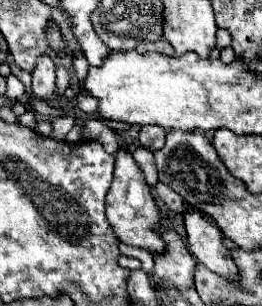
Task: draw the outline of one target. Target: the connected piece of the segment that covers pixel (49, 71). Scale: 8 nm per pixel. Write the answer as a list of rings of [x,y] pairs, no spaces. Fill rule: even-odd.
[[[49,55],[39,57],[37,67],[31,75],[33,75],[33,81],[31,81],[33,95],[49,101],[55,95],[55,63],[51,61],[51,57]]]

